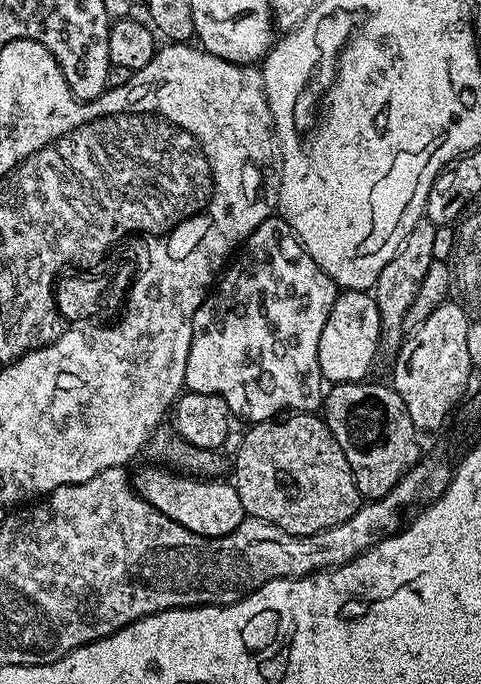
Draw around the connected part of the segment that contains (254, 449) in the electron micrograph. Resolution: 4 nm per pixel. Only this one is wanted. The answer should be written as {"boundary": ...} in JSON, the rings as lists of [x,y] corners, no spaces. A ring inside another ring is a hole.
{"boundary":[[[288,414],[283,418],[273,418],[271,420],[262,420],[251,425],[252,428],[244,436],[244,441],[240,444],[240,449],[236,452],[236,464],[234,460],[234,472],[236,468],[236,477],[234,483],[238,490],[238,498],[242,498],[242,506],[245,513],[253,520],[268,520],[274,526],[286,530],[286,534],[295,536],[312,536],[315,532],[325,532],[328,528],[333,528],[339,524],[345,524],[355,512],[359,511],[362,505],[362,497],[354,474],[350,470],[350,462],[346,462],[346,454],[342,454],[342,446],[334,438],[334,434],[324,423],[323,419],[316,414]]]}

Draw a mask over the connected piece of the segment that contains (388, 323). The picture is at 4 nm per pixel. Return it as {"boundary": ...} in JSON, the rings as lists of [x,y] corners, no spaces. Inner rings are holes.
{"boundary":[[[421,218],[414,226],[414,230],[410,230],[410,234],[406,234],[406,238],[394,254],[394,258],[390,258],[390,262],[386,262],[386,266],[382,266],[382,274],[378,274],[374,295],[380,311],[380,327],[382,329],[380,347],[385,353],[387,351],[389,354],[395,353],[402,343],[400,332],[402,333],[404,328],[404,315],[410,310],[410,302],[414,302],[414,296],[418,294],[418,288],[422,286],[422,282],[434,262],[432,255],[434,254],[436,229],[435,223]]]}

